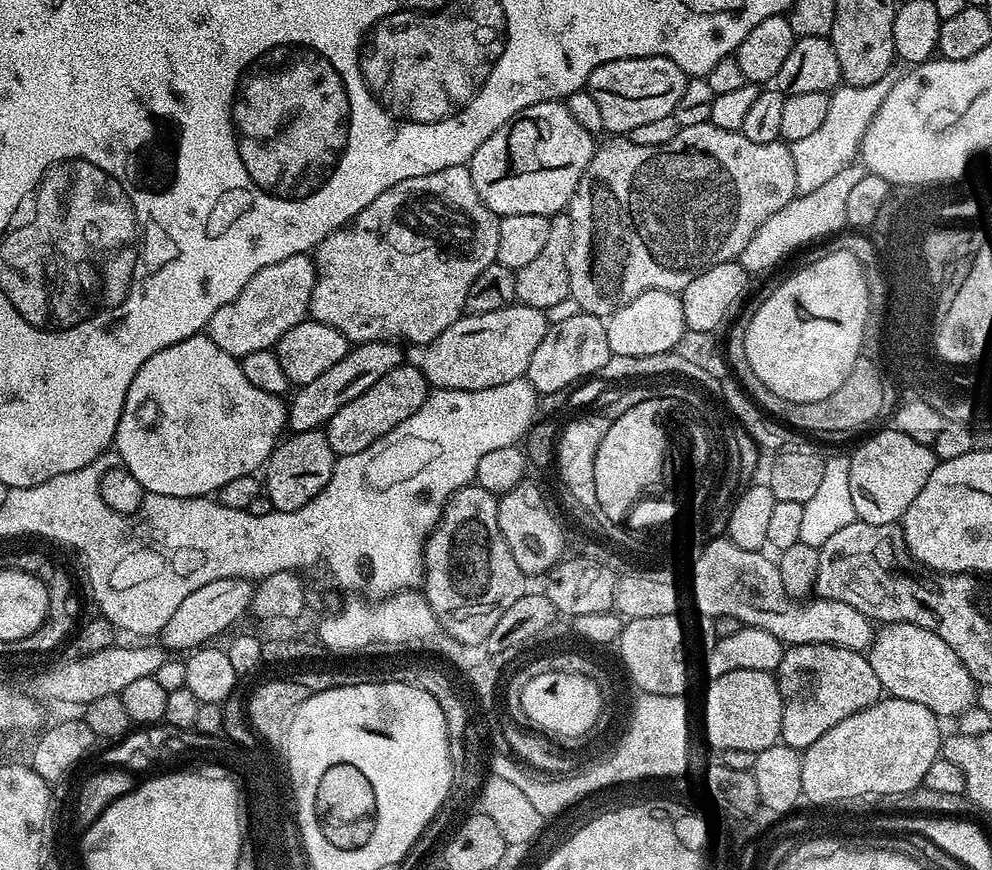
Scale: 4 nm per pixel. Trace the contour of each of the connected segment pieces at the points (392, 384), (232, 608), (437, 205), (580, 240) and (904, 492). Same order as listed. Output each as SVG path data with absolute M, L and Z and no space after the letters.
M401 362L394 370L382 374L382 378L378 378L370 390L358 394L358 398L352 402L346 402L342 410L331 416L323 429L324 437L330 442L337 457L358 454L398 426L398 422L408 418L422 404L429 391L430 386L415 363Z
M218 578L218 582L206 582L206 586L198 586L198 590L194 590L194 594L189 594L178 605L178 610L170 617L170 622L166 622L162 631L158 633L159 639L162 641L165 649L171 650L173 653L184 654L189 650L195 650L207 642L212 642L215 636L232 628L252 607L252 593L254 591L253 581L243 580L242 578Z
M459 164L450 166L446 170L438 170L434 174L406 178L402 182L390 186L390 190L378 194L378 198L374 198L374 202L370 202L370 206L363 208L352 221L342 228L335 228L322 243L316 245L314 249L316 280L313 282L308 302L308 316L326 326L334 326L334 330L341 332L353 345L365 344L371 340L391 340L403 342L405 345L408 343L423 346L434 338L438 338L438 334L442 334L442 330L446 330L446 326L450 326L455 320L460 319L465 311L464 303L466 294L470 290L470 282L474 282L474 278L478 278L478 274L482 274L482 270L486 270L486 266L496 263L497 246L497 221L494 219L493 212L478 198L467 166Z
M709 123L677 128L674 138L670 138L670 142L662 142L662 146L638 146L627 138L608 138L601 148L599 145L593 151L590 162L574 190L572 201L568 203L566 209L572 227L566 258L571 299L575 300L579 311L588 312L591 316L607 318L634 298L638 298L638 294L643 292L666 290L679 294L687 284L694 282L694 278L698 278L698 274L702 274L710 266L724 264L728 260L736 260L740 257L746 242L750 242L750 238L754 236L754 230L758 230L758 226L762 226L762 222L766 222L770 214L778 214L778 210L782 210L782 206L786 206L786 202L793 200L797 194L791 150L787 143L780 140L765 144L750 142L750 138L746 138L740 132L718 130L718 126Z
M888 426L885 432L876 432L850 452L850 498L854 498L856 519L874 526L903 521L910 502L918 498L926 478L934 474L938 463L933 449L915 441L909 435Z

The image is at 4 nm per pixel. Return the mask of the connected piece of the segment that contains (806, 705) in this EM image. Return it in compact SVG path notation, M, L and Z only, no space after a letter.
M793 644L785 647L784 657L774 673L784 699L780 740L791 748L809 748L826 730L834 730L842 718L866 710L881 699L882 689L874 666L864 652L833 644Z

